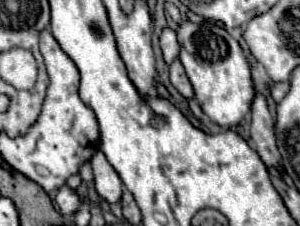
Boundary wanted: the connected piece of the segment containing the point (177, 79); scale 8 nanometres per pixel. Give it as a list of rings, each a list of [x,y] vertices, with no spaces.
[[[174,59],[174,61],[170,63],[170,81],[172,81],[172,85],[174,85],[186,99],[188,99],[188,97],[194,97],[192,85],[190,85],[186,73],[184,73],[184,67],[182,67],[180,59]]]

